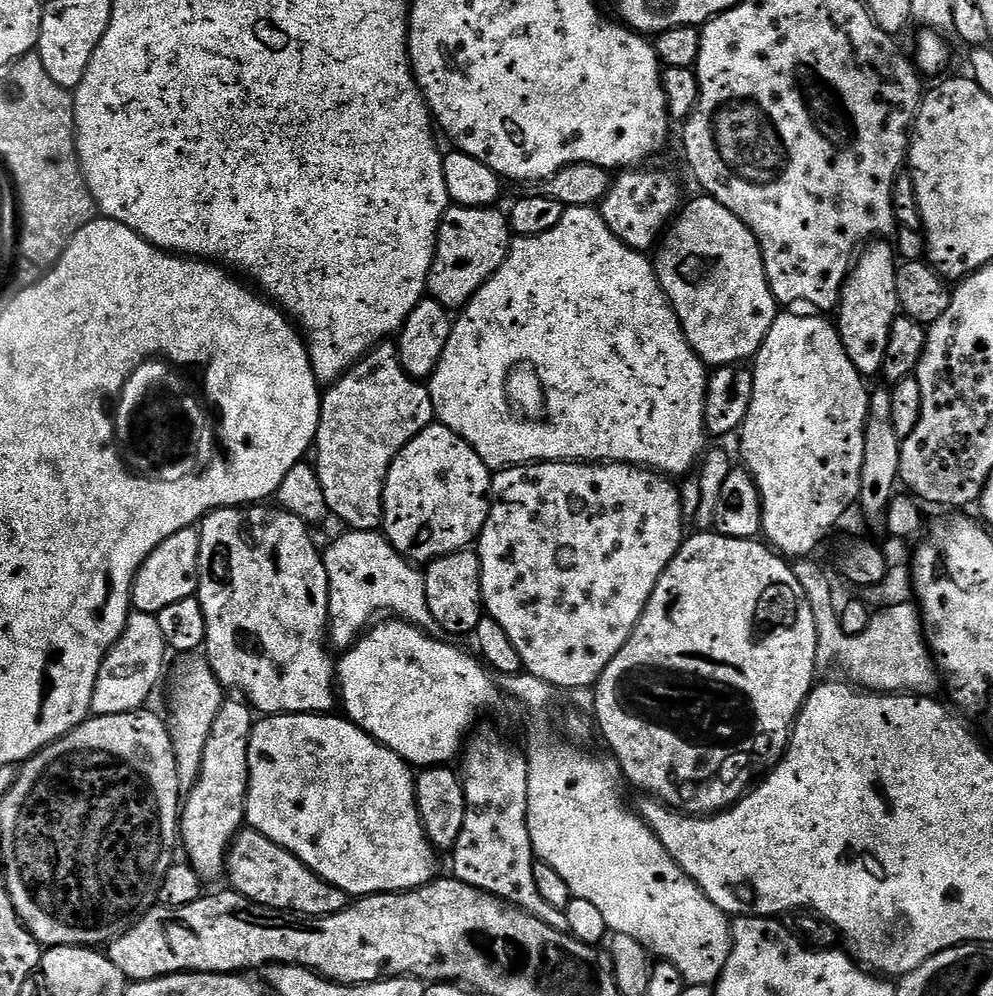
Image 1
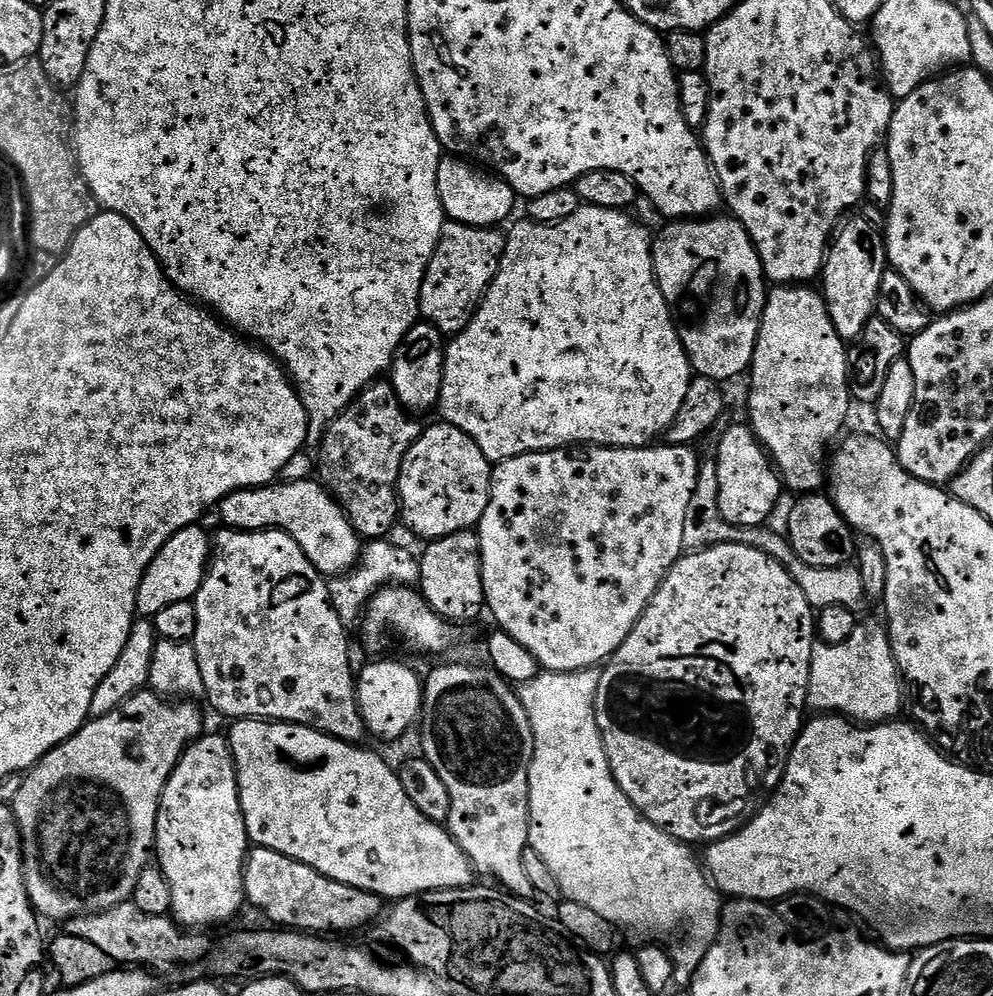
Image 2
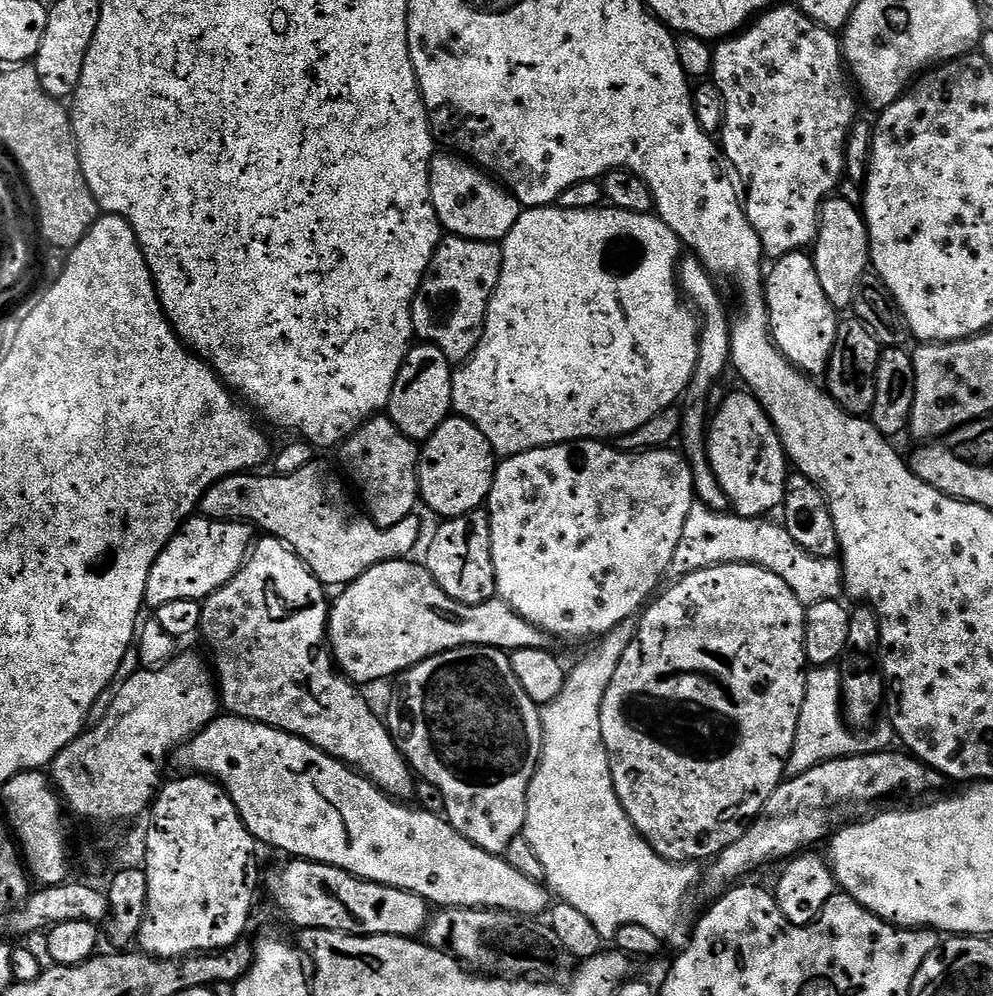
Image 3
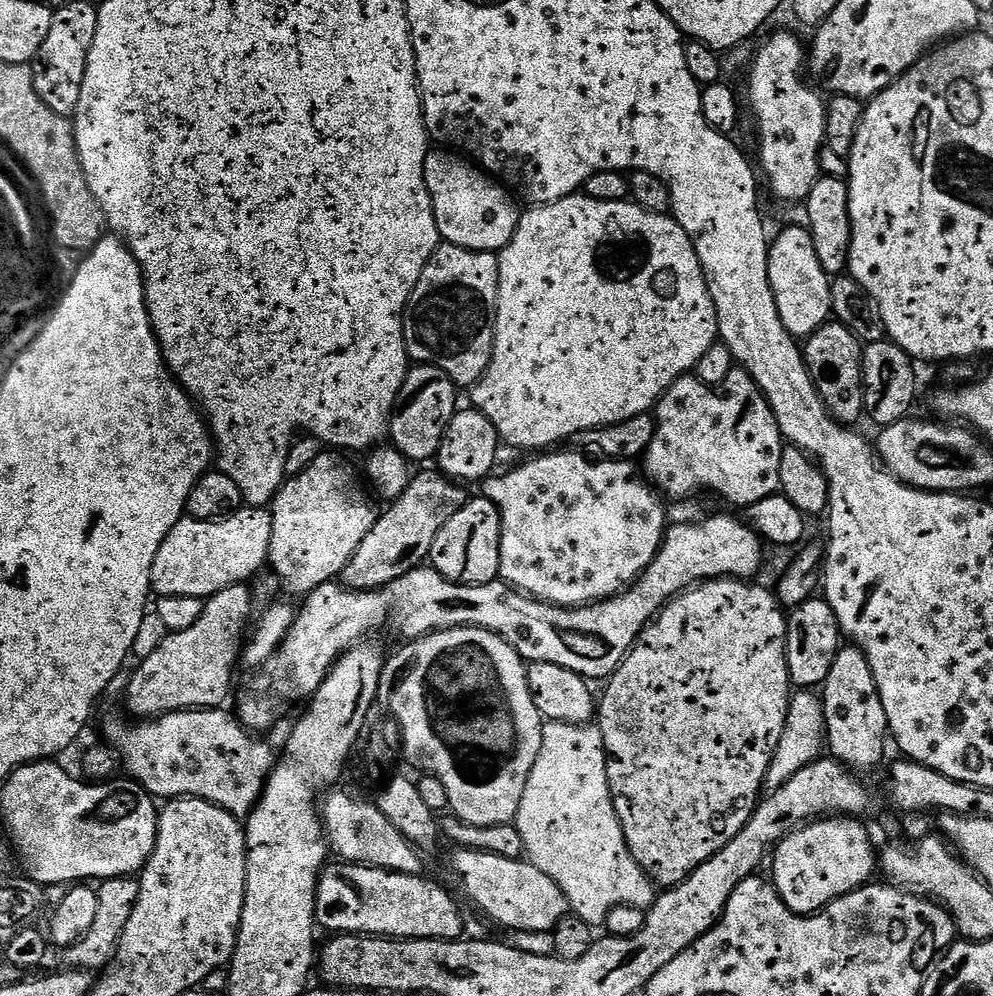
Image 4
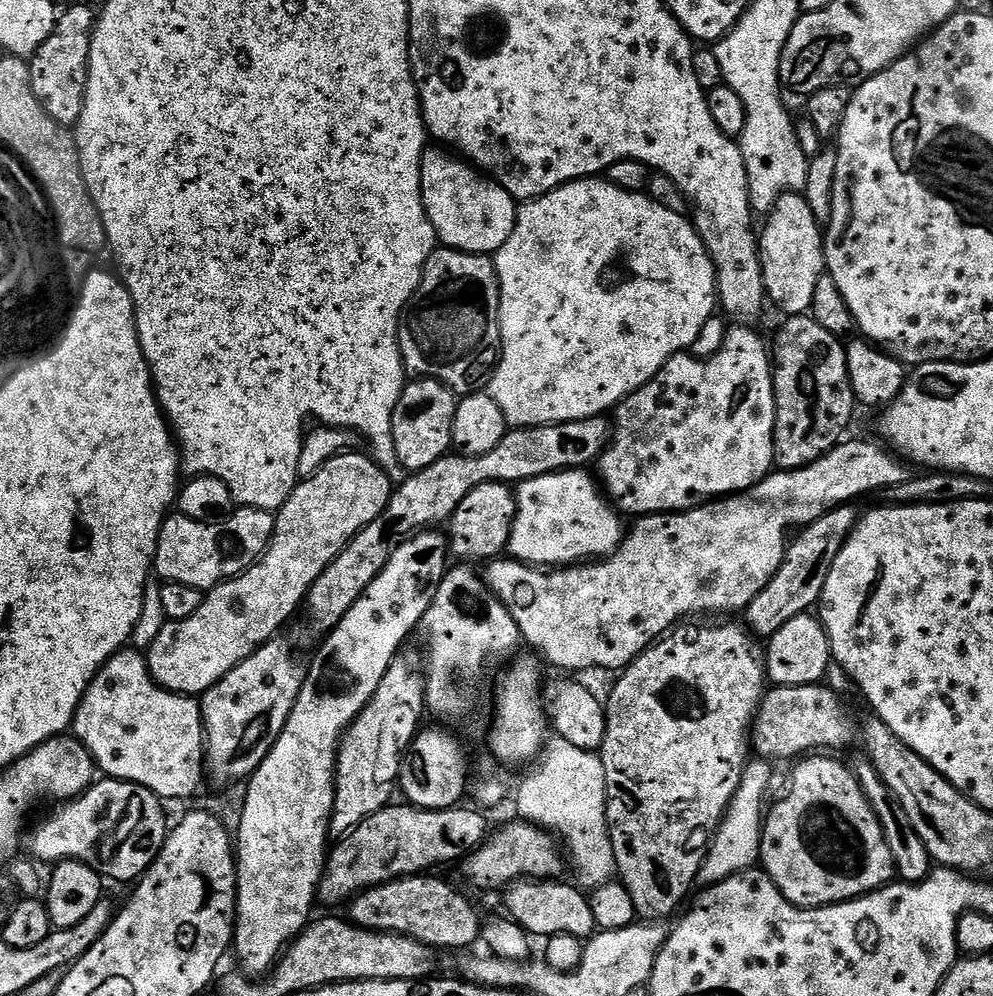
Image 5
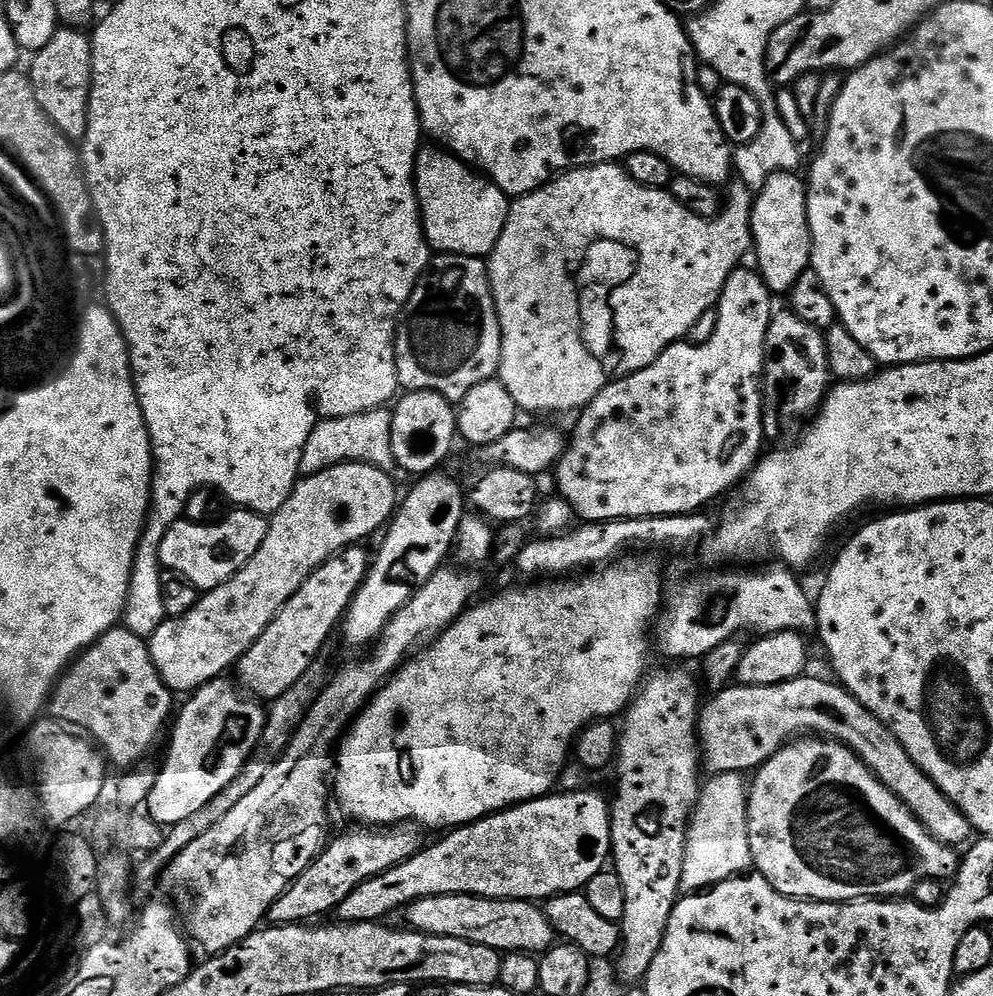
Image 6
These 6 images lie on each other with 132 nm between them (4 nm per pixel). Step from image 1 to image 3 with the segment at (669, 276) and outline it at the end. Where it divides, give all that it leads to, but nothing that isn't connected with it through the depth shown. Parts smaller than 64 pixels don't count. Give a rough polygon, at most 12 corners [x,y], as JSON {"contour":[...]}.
{"contour":[[699,259],[678,287],[698,313],[696,369],[682,397],[678,448],[697,501],[730,501],[708,460],[707,395],[729,371],[730,308]]}

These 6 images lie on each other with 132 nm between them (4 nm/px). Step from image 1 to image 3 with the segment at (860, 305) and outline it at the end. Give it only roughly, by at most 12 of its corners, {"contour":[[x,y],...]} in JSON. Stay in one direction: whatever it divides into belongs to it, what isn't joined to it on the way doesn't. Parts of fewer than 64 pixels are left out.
{"contour":[[837,196],[820,208],[812,248],[833,308],[851,309],[870,268],[859,207]]}

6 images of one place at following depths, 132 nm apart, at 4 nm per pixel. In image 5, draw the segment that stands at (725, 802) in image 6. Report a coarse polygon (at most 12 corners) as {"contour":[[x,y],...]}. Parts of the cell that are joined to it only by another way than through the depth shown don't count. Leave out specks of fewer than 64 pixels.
{"contour":[[749,759],[699,883],[711,886],[760,860],[764,795],[773,765]]}

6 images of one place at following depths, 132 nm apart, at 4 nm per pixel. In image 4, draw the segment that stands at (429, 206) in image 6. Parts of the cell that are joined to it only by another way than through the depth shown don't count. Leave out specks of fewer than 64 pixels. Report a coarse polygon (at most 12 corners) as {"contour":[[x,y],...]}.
{"contour":[[452,150],[424,159],[441,241],[499,253],[522,212]]}

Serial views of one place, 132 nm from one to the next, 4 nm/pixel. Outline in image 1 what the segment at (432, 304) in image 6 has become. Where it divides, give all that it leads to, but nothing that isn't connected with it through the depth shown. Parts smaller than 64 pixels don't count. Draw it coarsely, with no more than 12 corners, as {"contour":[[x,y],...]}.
{"contour":[[449,207],[427,291],[460,310],[508,257],[499,207]]}

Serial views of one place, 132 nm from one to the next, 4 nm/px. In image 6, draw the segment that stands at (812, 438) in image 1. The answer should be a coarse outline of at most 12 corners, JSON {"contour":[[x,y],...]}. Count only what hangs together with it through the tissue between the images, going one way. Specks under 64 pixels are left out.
{"contour":[[770,174],[752,202],[755,267],[787,294],[812,262],[808,186]]}

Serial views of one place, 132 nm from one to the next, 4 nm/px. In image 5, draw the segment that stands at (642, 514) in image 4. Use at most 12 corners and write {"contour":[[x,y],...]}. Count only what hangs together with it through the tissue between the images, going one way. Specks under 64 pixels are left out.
{"contour":[[588,470],[514,492],[511,559],[576,566],[611,556],[621,513]]}

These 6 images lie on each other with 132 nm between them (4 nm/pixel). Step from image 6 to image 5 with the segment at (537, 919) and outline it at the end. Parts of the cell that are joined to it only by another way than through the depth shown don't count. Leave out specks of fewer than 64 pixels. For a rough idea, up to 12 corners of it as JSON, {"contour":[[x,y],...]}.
{"contour":[[432,874],[367,888],[351,923],[468,948],[482,919]]}

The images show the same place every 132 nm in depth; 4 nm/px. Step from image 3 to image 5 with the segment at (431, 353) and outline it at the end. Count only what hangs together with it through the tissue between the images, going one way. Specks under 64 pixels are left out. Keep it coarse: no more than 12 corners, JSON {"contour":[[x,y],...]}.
{"contour":[[405,383],[394,410],[398,462],[409,473],[449,455],[456,393]]}

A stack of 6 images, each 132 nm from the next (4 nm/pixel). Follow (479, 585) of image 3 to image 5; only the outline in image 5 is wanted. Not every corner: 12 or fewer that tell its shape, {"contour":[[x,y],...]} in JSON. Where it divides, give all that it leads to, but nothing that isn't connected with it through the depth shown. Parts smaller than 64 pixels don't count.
{"contour":[[483,484],[450,521],[451,555],[491,562],[507,549],[516,498]]}

